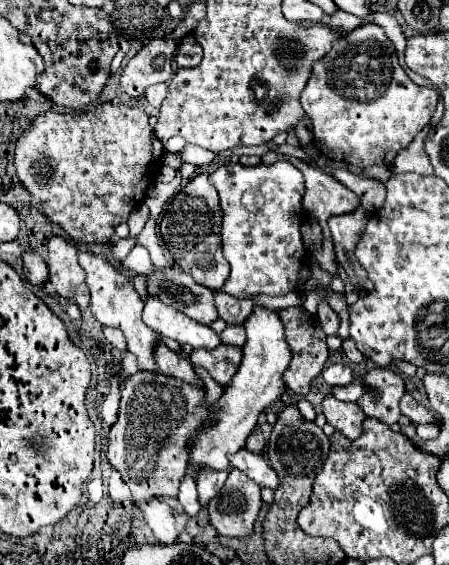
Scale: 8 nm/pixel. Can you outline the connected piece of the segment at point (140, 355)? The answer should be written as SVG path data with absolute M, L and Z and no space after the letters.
M83 251L79 253L79 265L85 269L87 273L87 287L91 291L91 313L93 317L101 323L101 325L109 325L109 327L117 327L123 331L125 339L127 339L127 351L131 351L133 355L137 355L137 365L139 369L149 369L153 373L157 373L157 365L153 363L153 343L157 343L157 335L153 335L153 331L149 331L149 327L145 327L143 319L141 319L141 311L143 311L143 301L139 297L139 293L135 291L135 287L131 285L131 277L123 271L119 271L117 265L109 263L105 257Z

